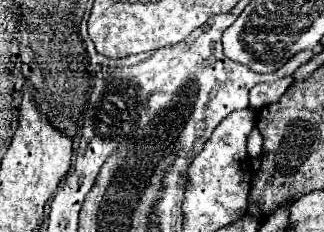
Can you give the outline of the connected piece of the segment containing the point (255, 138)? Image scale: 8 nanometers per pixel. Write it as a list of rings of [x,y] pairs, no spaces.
[[[254,125],[254,129],[252,129],[252,133],[248,135],[247,151],[249,157],[258,157],[258,155],[262,153],[262,136],[258,133],[256,125]]]

